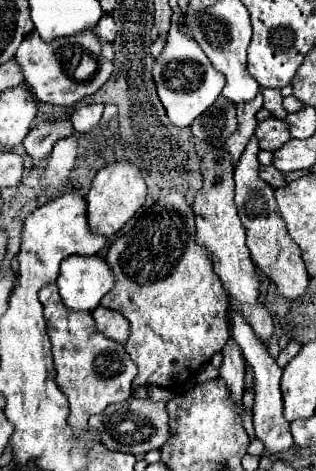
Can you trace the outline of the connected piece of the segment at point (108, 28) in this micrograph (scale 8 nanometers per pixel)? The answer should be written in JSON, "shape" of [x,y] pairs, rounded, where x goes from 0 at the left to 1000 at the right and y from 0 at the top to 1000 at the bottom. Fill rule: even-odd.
{"shape":[[[323,34],[310,55],[304,55],[304,72],[329,85],[329,89],[361,89],[367,81],[367,51],[354,42],[354,34]]]}

